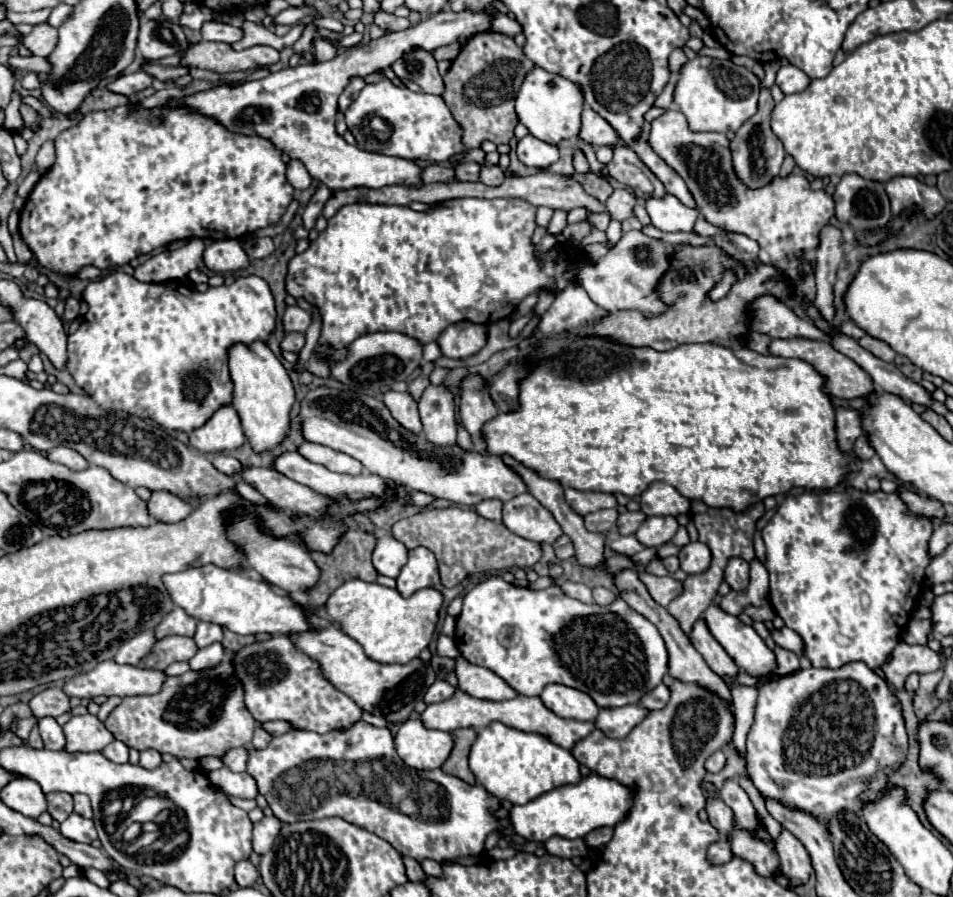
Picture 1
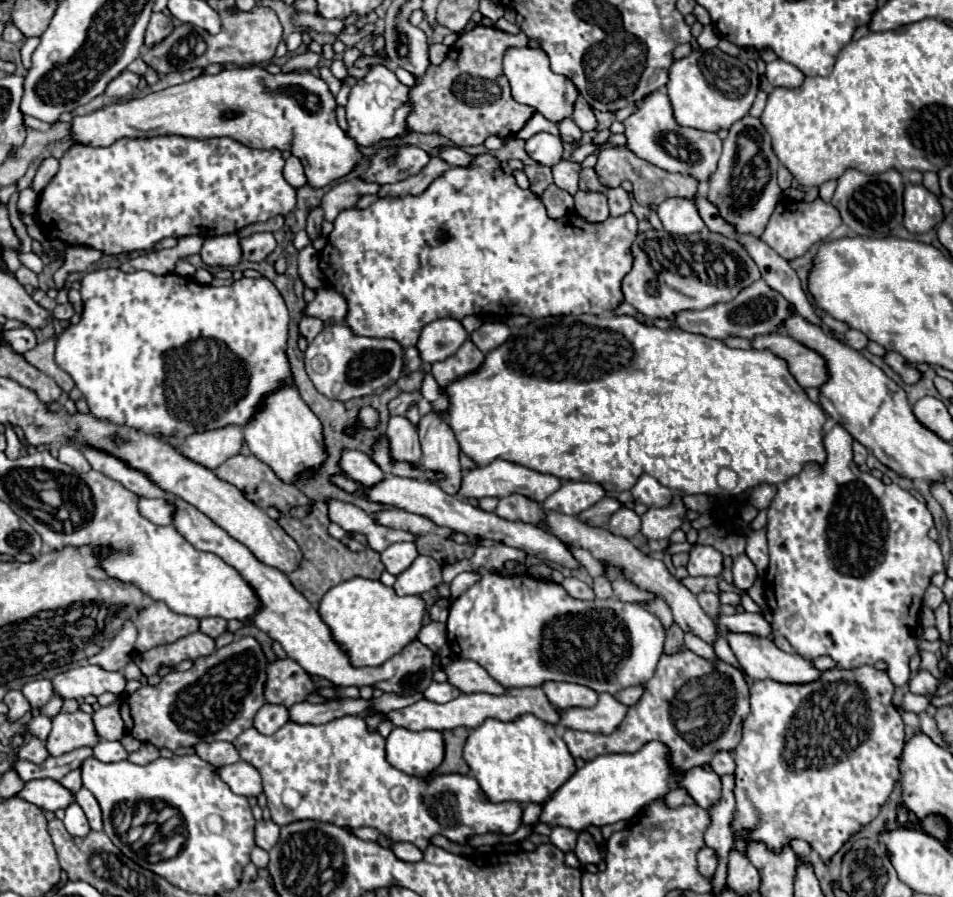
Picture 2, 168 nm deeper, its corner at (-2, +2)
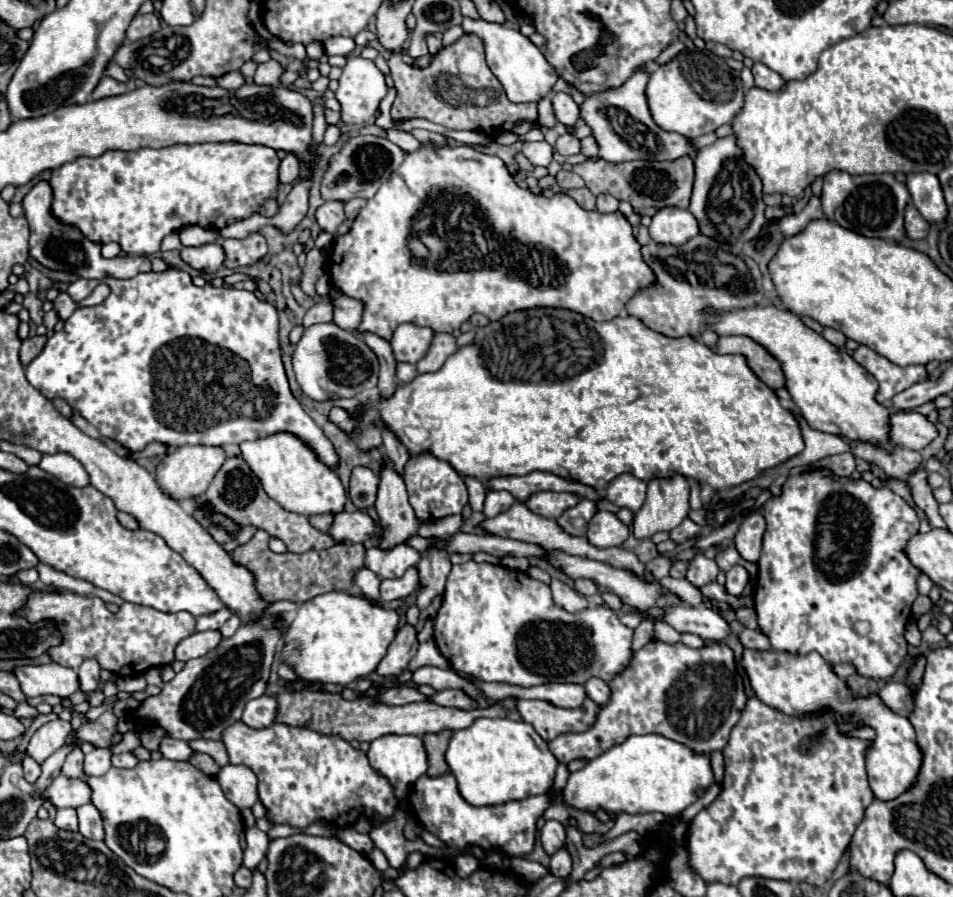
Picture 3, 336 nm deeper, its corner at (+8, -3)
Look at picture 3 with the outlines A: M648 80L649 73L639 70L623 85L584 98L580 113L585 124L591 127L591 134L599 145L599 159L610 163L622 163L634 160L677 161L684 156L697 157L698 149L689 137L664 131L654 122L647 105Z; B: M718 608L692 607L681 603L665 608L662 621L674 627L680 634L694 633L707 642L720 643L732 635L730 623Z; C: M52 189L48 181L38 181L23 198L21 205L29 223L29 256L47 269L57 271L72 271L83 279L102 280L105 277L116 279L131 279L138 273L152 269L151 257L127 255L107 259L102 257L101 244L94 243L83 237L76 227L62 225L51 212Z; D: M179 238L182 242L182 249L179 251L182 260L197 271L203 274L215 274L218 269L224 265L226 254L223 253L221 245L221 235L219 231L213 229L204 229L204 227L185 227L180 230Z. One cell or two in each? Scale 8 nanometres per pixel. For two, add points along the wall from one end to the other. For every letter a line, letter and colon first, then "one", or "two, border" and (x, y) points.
A: one
B: one
C: one
D: two, border (220, 242), (210, 241), (198, 246), (184, 246)

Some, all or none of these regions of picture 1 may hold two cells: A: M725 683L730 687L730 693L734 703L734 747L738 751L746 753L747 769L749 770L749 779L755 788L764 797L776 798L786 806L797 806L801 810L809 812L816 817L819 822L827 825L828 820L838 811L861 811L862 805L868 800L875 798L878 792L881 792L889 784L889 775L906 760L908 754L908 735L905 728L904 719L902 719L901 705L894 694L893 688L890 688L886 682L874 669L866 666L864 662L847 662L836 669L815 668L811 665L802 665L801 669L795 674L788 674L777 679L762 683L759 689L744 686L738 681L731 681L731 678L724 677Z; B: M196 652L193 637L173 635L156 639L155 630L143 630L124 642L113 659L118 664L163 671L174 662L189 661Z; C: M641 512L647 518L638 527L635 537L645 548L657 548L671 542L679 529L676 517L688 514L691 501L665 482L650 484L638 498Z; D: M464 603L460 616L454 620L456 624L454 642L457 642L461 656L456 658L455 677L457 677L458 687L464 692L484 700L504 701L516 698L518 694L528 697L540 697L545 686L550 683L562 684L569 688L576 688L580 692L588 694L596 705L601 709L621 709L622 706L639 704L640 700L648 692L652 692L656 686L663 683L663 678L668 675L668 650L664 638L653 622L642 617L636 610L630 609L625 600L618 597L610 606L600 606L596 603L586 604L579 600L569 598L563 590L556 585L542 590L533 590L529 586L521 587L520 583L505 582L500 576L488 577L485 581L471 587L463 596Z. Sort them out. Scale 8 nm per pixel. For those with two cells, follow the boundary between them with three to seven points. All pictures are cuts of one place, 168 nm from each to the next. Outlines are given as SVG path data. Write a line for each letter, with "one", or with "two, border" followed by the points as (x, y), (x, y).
A: two, border (759, 689), (756, 696), (753, 721), (747, 731), (744, 751)
B: two, border (158, 639), (148, 652), (137, 665)
C: two, border (647, 517), (649, 515), (673, 515), (675, 517)
D: two, border (461, 656), (471, 663), (491, 669), (518, 693)

